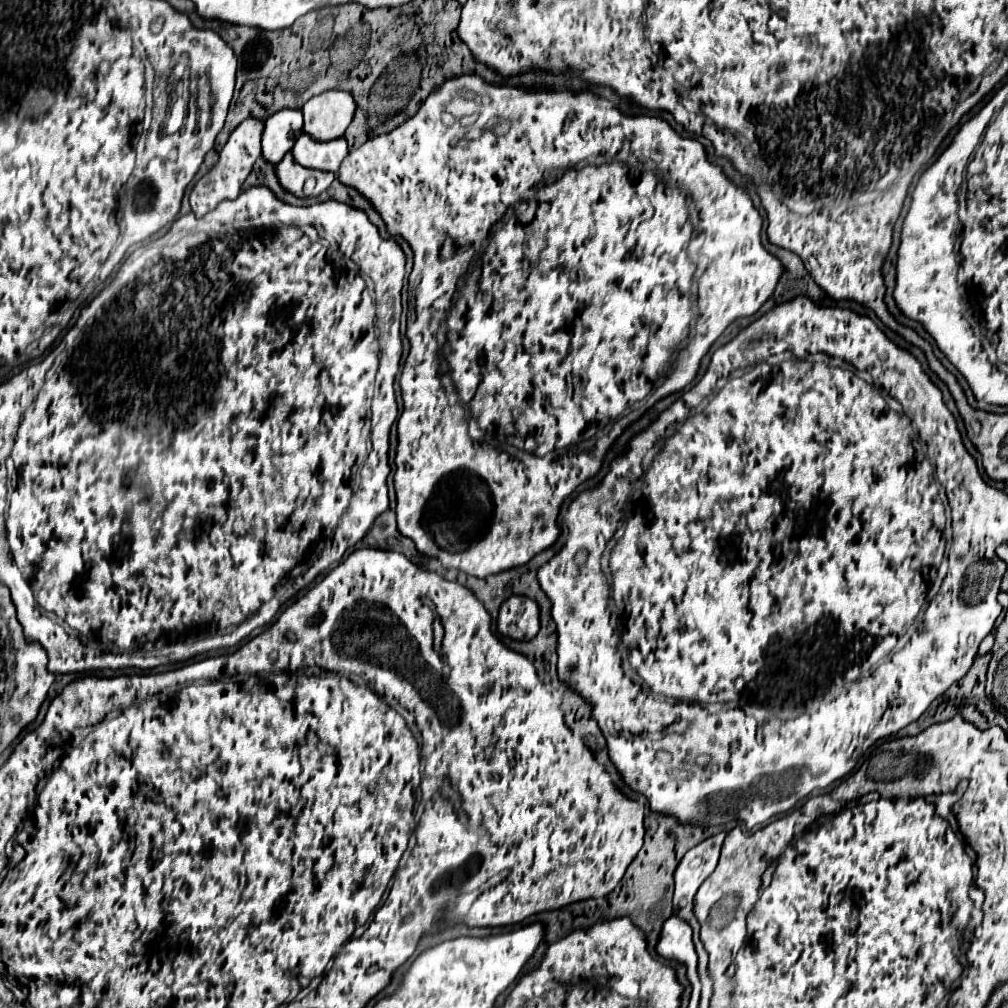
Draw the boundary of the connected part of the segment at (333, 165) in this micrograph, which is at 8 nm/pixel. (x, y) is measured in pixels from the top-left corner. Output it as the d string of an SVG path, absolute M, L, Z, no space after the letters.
M300 135L300 139L292 147L292 157L298 165L332 173L338 171L346 155L348 155L348 143L344 137L328 143L316 143L314 139L308 139L308 135Z

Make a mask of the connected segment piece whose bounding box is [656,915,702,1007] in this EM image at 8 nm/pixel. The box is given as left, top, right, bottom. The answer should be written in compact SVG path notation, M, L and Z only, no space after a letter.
M672 915L662 927L662 935L660 935L660 943L656 945L656 951L658 951L658 955L662 955L666 959L676 959L686 965L688 979L692 983L690 999L696 999L696 1007L698 1007L702 985L700 985L700 977L698 977L698 955L694 951L690 925L684 919Z

